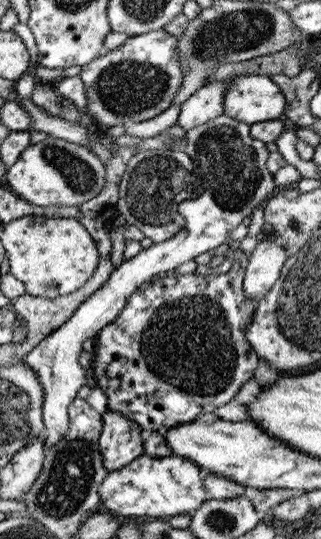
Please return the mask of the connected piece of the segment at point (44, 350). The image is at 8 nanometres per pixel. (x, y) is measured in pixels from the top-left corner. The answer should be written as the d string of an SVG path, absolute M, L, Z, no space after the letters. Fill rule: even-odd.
M221 113L205 124L186 131L183 151L196 169L202 182L202 191L196 199L179 203L178 211L184 218L179 232L169 240L152 243L148 248L141 249L135 256L114 267L109 278L81 302L61 326L52 330L25 354L24 362L29 366L29 370L33 370L43 390L40 410L45 431L44 450L59 442L67 433L69 404L77 397L79 389L86 384L87 370L81 368L77 362L83 340L93 339L104 326L113 322L134 290L156 277L170 274L179 264L195 259L195 256L211 248L217 248L223 242L228 242L231 230L245 216L250 216L251 210L258 202L273 191L272 174L265 169L265 142L251 138L249 127L250 125L237 122L237 119Z

